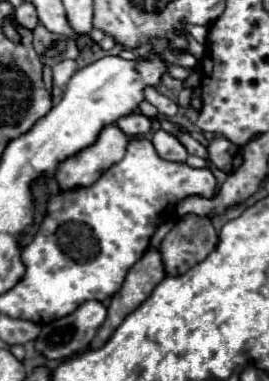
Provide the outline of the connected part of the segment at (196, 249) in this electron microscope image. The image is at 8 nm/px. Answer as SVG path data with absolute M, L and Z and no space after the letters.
M185 214L163 238L159 250L169 276L185 274L191 266L203 262L217 246L217 232L209 218Z

